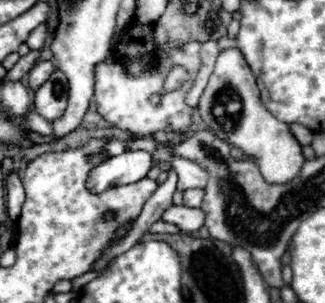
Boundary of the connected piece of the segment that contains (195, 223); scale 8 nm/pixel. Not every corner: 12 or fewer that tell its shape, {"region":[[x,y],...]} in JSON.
{"region":[[186,205],[166,209],[166,223],[192,233],[204,225],[204,211]]}

